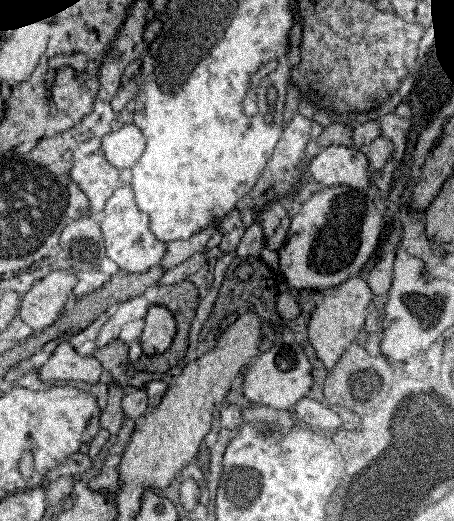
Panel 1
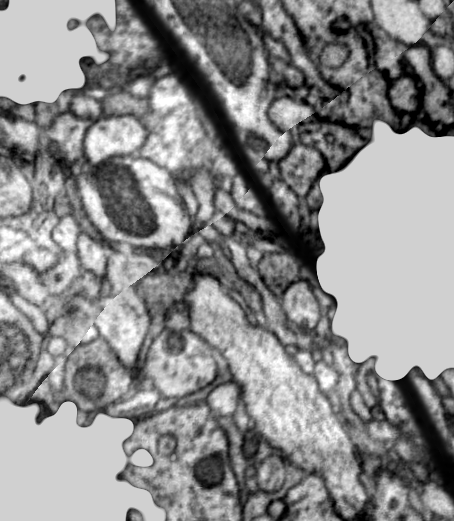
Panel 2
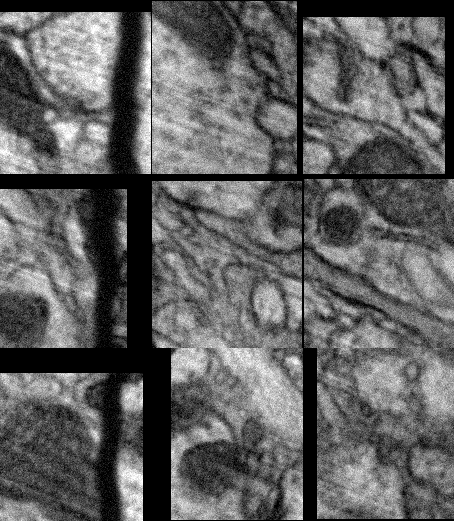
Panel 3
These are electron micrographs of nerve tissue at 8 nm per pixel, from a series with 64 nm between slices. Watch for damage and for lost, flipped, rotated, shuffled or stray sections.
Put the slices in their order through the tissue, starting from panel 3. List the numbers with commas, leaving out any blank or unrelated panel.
3, 1, 2

